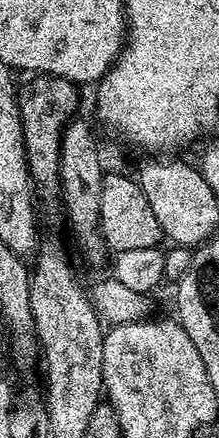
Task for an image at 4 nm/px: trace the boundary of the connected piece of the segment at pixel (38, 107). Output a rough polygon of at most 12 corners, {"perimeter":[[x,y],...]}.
{"perimeter":[[38,75],[20,91],[37,194],[59,198],[60,145],[79,114],[75,84]]}

